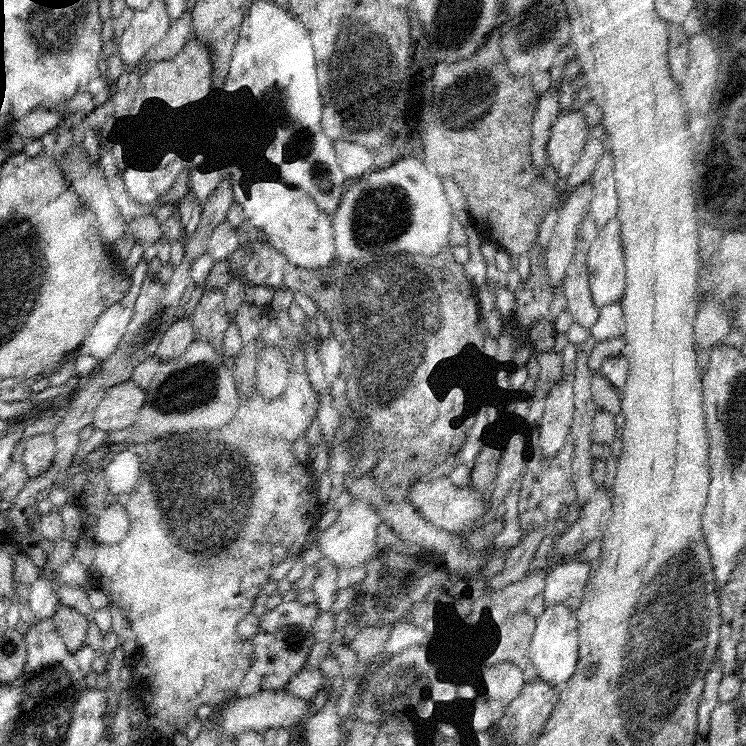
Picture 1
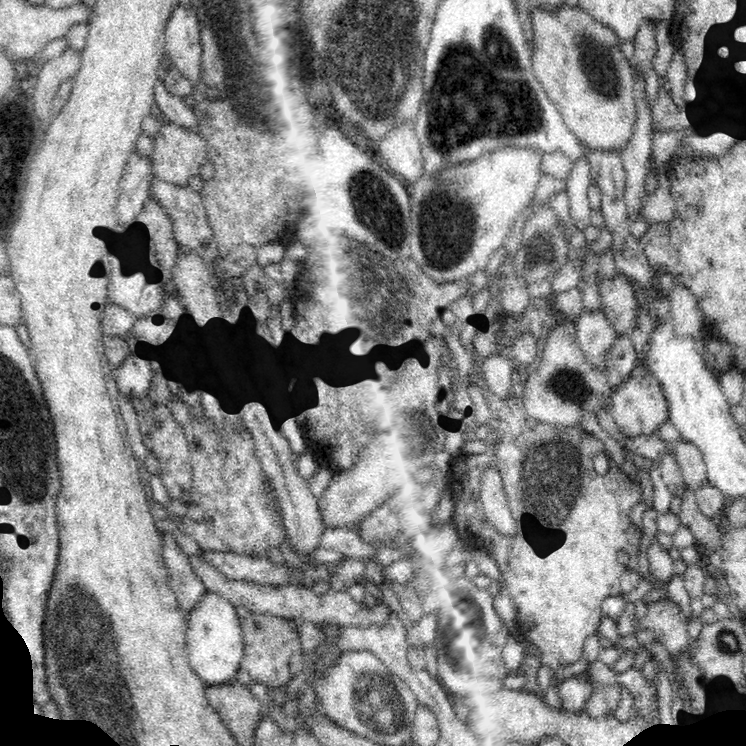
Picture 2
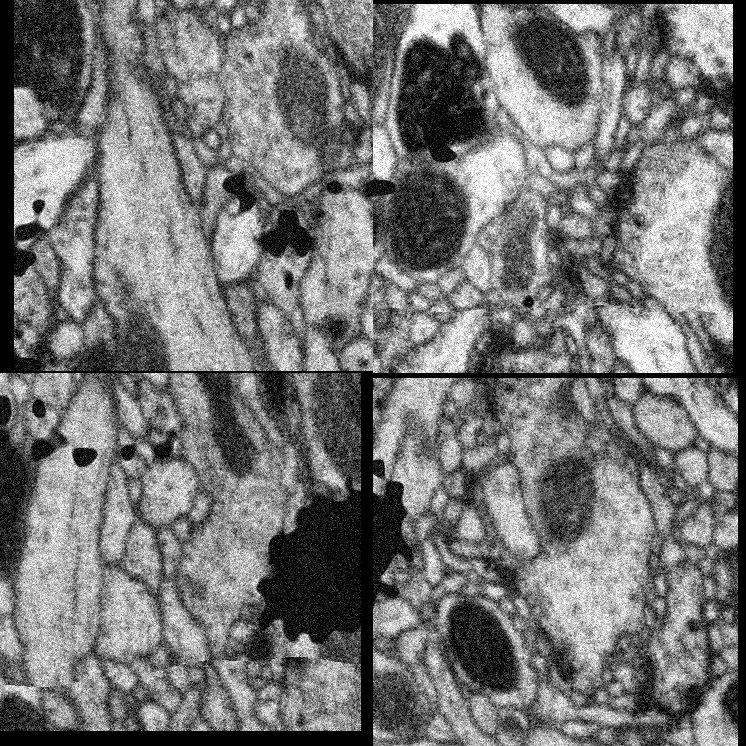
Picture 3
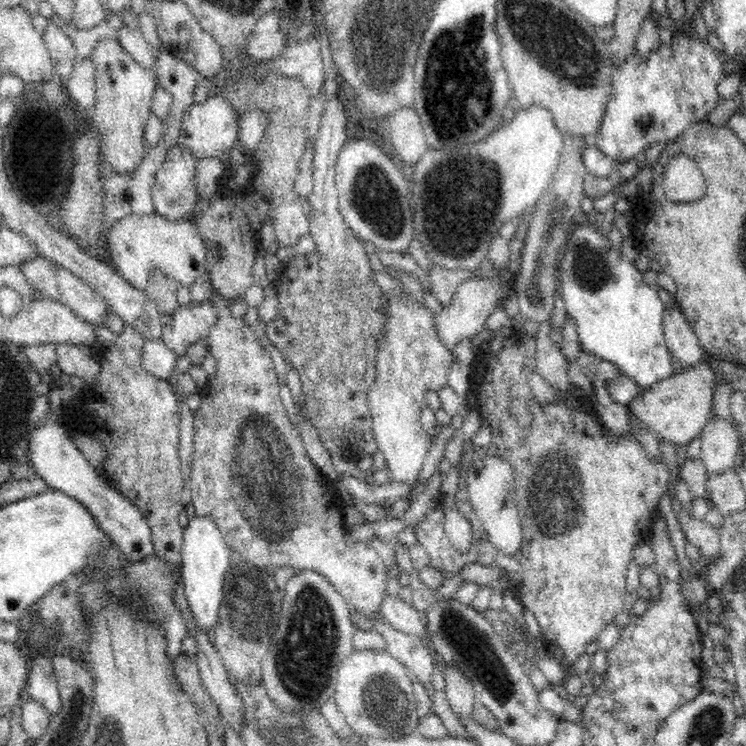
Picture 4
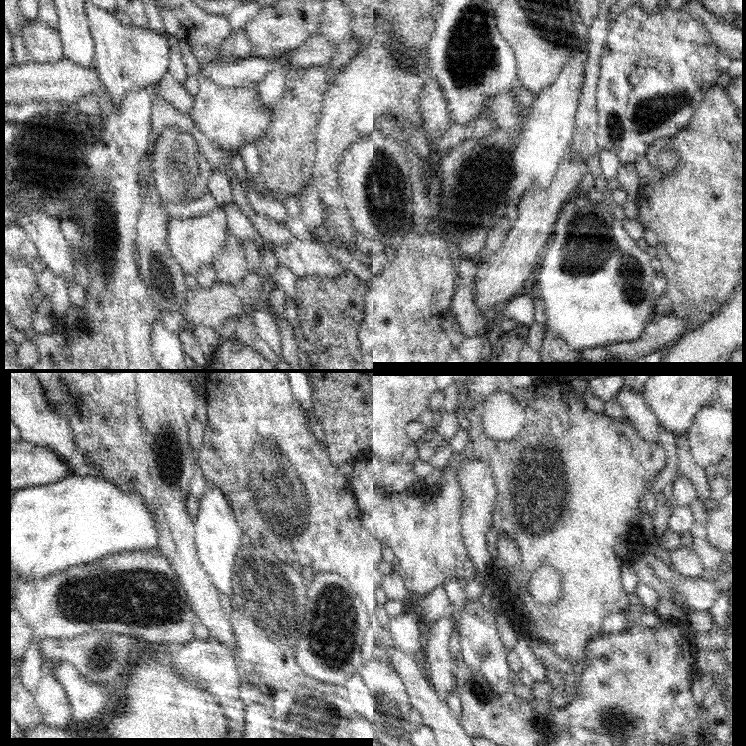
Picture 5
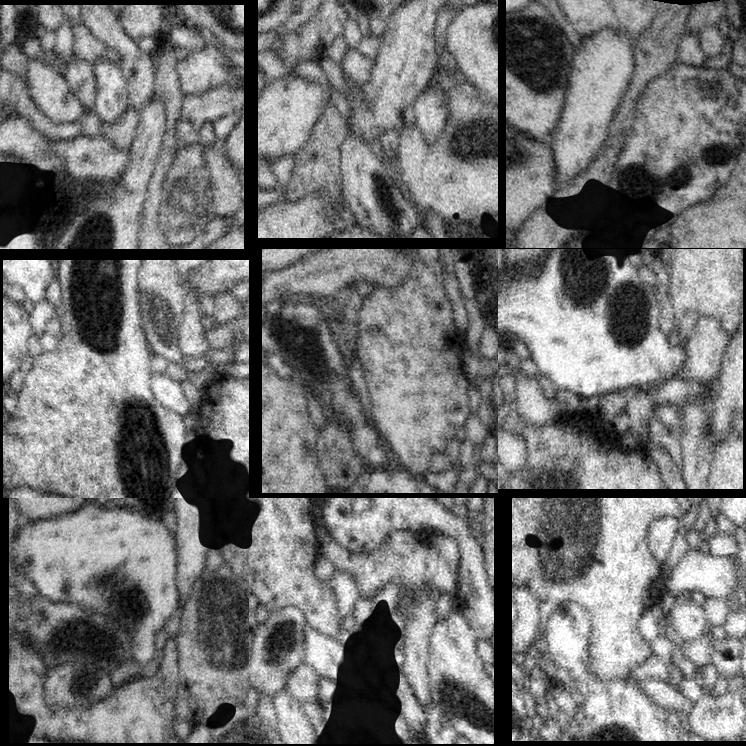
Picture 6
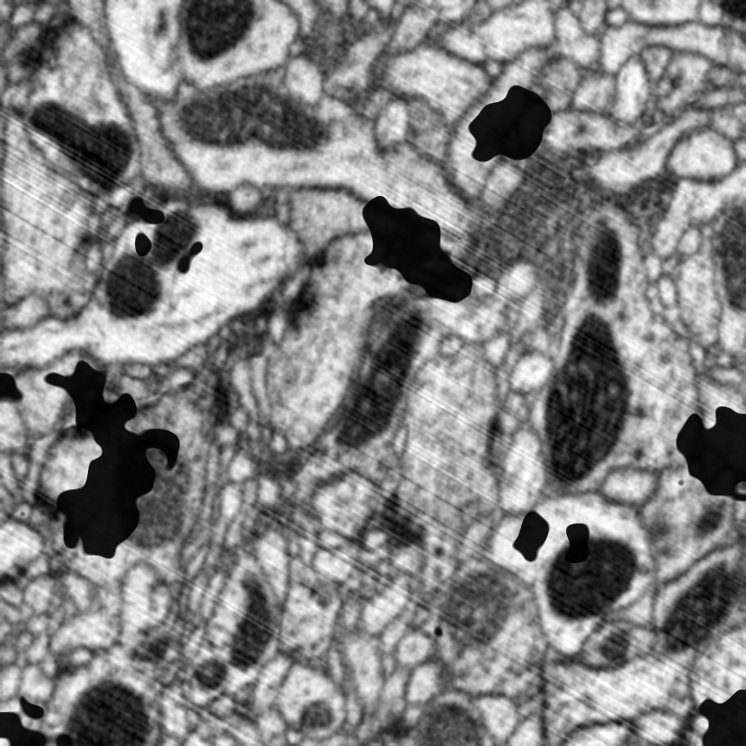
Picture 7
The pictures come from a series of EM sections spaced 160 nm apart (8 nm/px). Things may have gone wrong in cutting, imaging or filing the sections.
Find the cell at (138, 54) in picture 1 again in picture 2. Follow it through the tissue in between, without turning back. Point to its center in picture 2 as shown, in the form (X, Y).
(611, 7)

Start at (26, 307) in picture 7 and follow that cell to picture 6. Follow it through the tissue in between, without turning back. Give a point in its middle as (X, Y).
(707, 346)

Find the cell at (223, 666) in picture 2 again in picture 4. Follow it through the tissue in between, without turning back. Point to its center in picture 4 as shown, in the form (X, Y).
(206, 559)

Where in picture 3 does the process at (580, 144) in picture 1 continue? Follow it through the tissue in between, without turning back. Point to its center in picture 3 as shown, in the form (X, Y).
(169, 492)

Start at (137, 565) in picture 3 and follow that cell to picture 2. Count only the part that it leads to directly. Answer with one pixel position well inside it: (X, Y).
(153, 218)

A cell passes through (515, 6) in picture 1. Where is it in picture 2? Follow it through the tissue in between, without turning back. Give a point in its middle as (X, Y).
(182, 36)

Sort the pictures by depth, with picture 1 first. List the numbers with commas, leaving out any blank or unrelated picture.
1, 2, 3, 4, 5, 6, 7

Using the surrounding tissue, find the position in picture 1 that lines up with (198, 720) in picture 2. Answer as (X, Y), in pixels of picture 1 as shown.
(568, 709)

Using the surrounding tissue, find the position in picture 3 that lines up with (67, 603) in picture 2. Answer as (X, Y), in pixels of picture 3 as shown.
(100, 225)

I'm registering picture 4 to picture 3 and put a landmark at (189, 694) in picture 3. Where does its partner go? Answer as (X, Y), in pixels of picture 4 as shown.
(177, 337)

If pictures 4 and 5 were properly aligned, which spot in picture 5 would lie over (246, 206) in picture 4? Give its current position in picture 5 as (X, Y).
(239, 204)

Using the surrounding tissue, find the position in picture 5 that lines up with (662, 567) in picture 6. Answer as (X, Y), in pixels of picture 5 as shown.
(643, 519)

